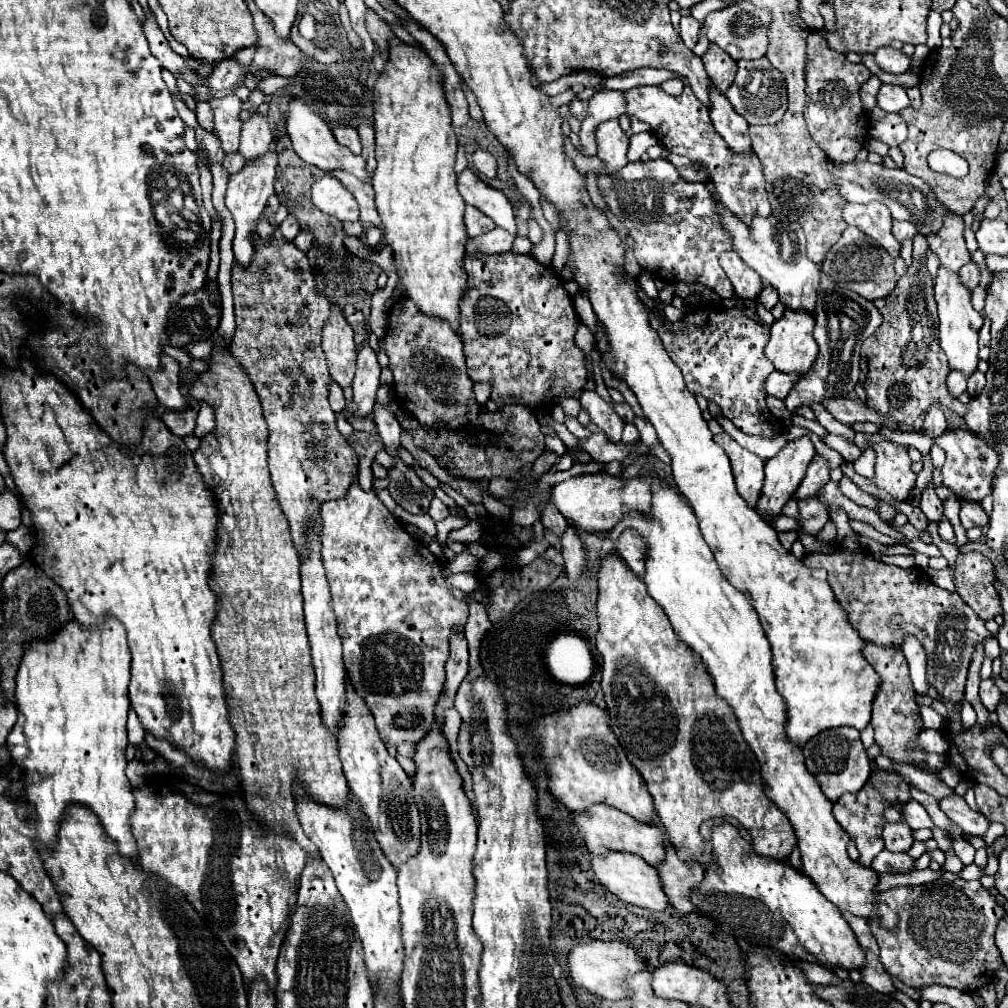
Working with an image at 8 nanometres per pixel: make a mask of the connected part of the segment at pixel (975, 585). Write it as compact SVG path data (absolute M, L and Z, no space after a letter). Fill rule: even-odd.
M965 553L955 561L955 589L959 597L973 607L983 619L995 619L1001 615L999 591L995 591L993 563L981 553Z

